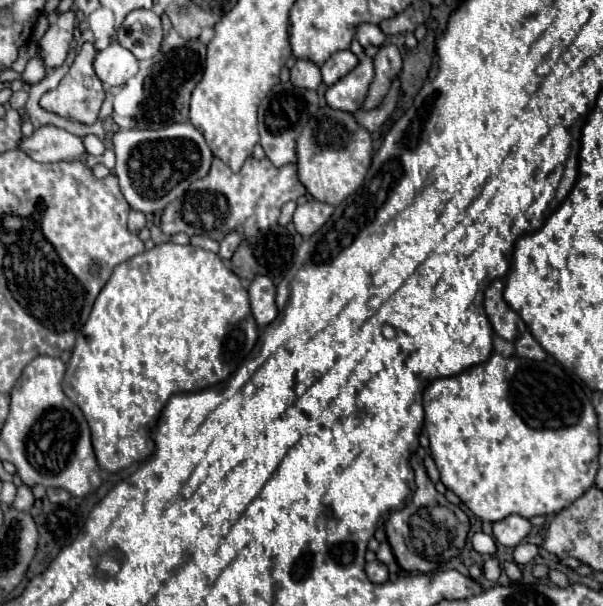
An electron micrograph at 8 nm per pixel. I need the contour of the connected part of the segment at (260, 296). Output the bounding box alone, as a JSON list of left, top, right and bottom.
[249,276,277,326]

